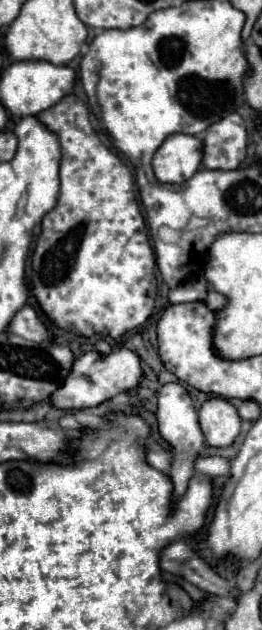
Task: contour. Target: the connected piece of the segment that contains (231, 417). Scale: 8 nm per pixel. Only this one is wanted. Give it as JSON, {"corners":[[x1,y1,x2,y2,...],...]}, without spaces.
{"corners":[[212,397,204,401,198,417,206,443,212,447,228,447,240,433,242,419,236,407,222,397]]}

